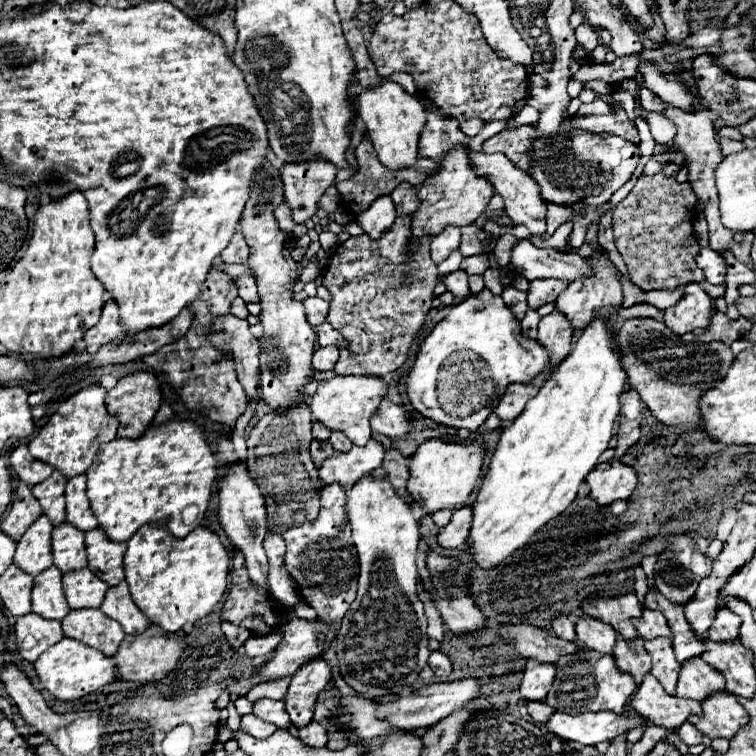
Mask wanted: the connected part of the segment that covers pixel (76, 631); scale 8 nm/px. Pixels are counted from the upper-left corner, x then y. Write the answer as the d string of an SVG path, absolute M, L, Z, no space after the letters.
M71 609L61 623L67 637L81 639L105 655L115 655L125 637L123 627L119 627L115 619L103 615L101 609Z

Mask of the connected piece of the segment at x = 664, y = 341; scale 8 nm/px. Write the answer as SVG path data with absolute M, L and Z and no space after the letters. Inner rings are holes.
M643 317L627 319L623 323L623 327L619 329L619 349L623 351L623 365L627 367L629 385L639 391L641 399L645 401L645 405L649 407L653 417L671 427L701 427L703 419L699 415L699 399L711 387L715 387L719 381L723 381L723 377L727 375L727 371L735 359L731 349L721 341L685 343L665 323L655 321L655 319L643 319Z

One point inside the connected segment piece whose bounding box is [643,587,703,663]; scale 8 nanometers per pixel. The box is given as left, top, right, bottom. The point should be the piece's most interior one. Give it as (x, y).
(685, 642)

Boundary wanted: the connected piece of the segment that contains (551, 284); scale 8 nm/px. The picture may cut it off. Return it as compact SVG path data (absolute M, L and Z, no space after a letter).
M535 279L535 281L531 281L529 291L527 291L527 303L529 303L531 309L537 309L545 303L555 301L557 295L565 287L567 285L563 281L557 281L557 279Z

